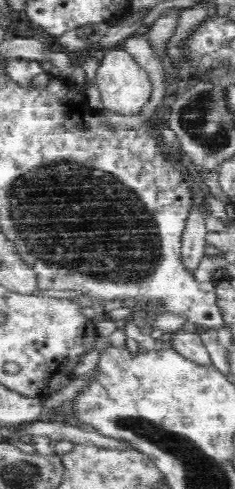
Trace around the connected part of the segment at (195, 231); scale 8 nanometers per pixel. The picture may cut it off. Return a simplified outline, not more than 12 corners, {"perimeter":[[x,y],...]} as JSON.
{"perimeter":[[192,206],[181,236],[184,266],[196,270],[206,244],[204,215]]}

